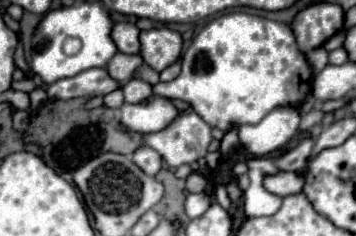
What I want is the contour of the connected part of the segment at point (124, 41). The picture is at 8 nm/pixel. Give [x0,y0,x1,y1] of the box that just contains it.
[110,23,140,53]

